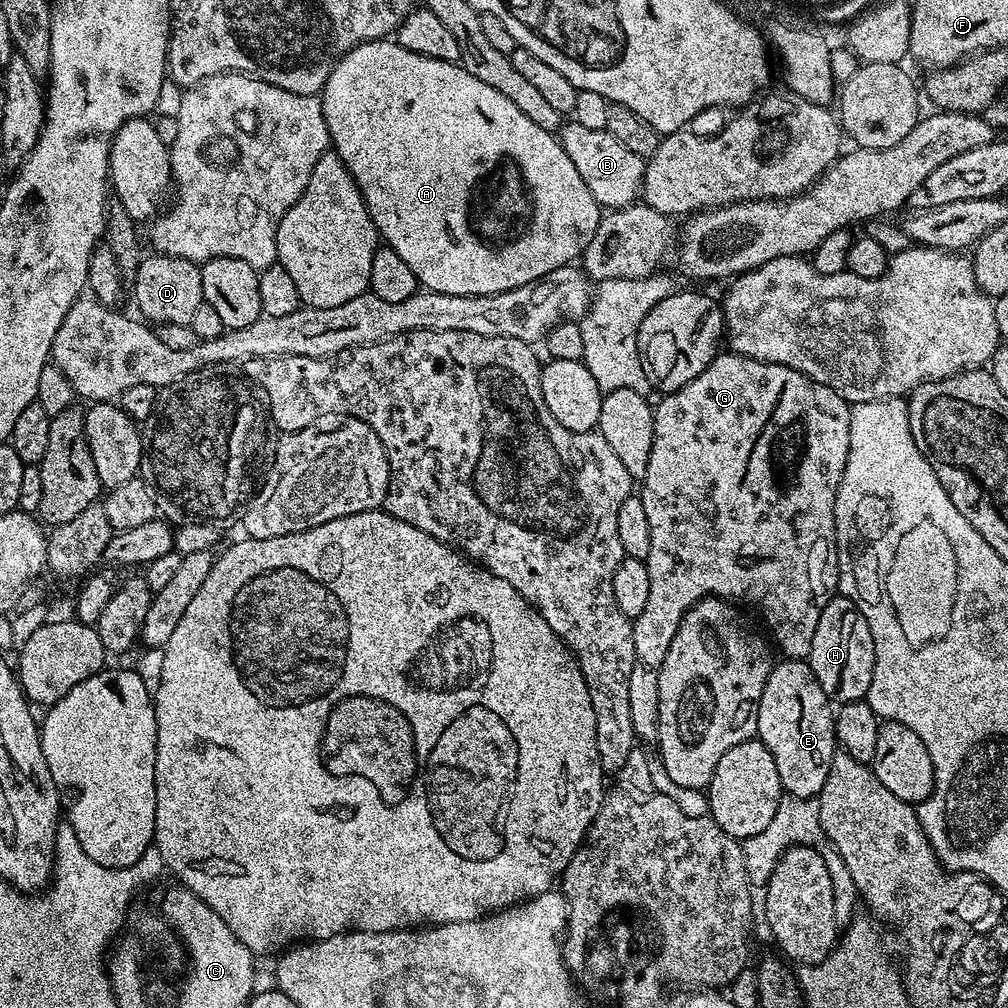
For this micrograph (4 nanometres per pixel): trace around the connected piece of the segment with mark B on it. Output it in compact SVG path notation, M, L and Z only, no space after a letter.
M575 122L565 123L559 129L558 139L566 154L570 154L570 162L574 162L578 174L582 174L582 182L590 186L590 194L594 194L601 209L625 208L628 204L637 203L644 183L645 157L634 154L634 150L626 150L626 146L622 146L622 142L618 142L618 138L614 138L607 130L589 130L588 127Z

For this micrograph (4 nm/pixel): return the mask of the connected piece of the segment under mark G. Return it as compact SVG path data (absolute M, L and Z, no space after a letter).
M724 350L724 351L721 351L721 352L720 352L720 353L719 353L719 354L717 354L717 356L715 356L715 358L713 358L713 360L712 360L712 361L711 361L711 362L710 362L710 366L706 366L706 370L702 370L702 374L698 374L698 378L694 378L694 379L693 379L693 380L691 380L691 381L690 381L690 382L686 382L686 386L682 386L682 387L681 387L681 388L675 388L675 390L673 390L673 391L672 391L672 392L670 392L670 393L667 393L667 394L664 394L664 395L661 395L661 396L660 396L660 397L659 397L659 398L660 398L660 399L661 399L661 400L660 400L660 405L659 405L659 404L658 404L658 403L657 403L657 404L656 404L656 405L655 405L655 408L654 408L654 442L653 442L653 443L652 443L652 449L651 449L651 450L650 450L650 466L646 466L646 474L645 474L645 475L644 475L644 476L643 476L643 478L642 478L642 484L644 484L644 489L642 489L642 490L640 490L640 489L639 489L639 492L638 492L638 495L639 495L639 497L640 497L640 501L642 501L642 502L643 502L643 504L644 504L644 505L645 505L645 506L646 506L646 519L648 519L648 520L649 520L649 522L650 522L650 554L649 554L649 555L648 555L648 558L647 558L647 561L646 561L646 563L647 563L647 565L648 565L648 573L649 573L649 574L650 574L650 594L649 594L649 596L648 596L648 598L647 598L647 601L646 601L646 606L645 606L645 607L644 607L644 608L643 608L643 609L642 609L642 614L638 614L638 615L637 615L637 616L636 616L636 617L634 617L634 619L633 619L633 620L632 620L632 633L633 633L633 634L634 634L634 670L630 670L630 718L631 718L631 719L632 719L632 721L634 721L634 734L635 734L635 735L636 735L636 738L637 738L637 741L640 741L640 742L644 742L644 740L652 740L652 741L655 741L655 740L656 740L656 739L657 739L657 737L658 737L658 670L662 670L662 658L666 658L666 650L670 650L670 642L674 642L674 634L675 634L675 633L676 633L676 631L677 631L677 630L678 630L678 626L679 626L679 625L680 625L680 623L681 623L681 622L682 622L682 618L683 618L683 617L684 617L684 615L685 615L685 614L686 614L686 610L690 610L690 606L694 606L694 605L695 605L695 604L696 604L696 603L698 603L698 602L699 602L699 601L700 601L700 600L703 600L703 599L704 599L704 597L705 597L705 596L718 596L718 597L721 597L721 598L727 598L727 599L729 599L729 600L731 600L731 601L733 601L733 602L741 602L741 601L740 601L740 600L745 600L745 602L746 602L746 603L748 603L748 604L757 604L757 606L758 606L758 607L760 607L760 612L761 612L761 614L762 614L762 615L764 615L764 624L765 624L765 626L766 626L766 627L768 627L768 628L769 628L769 630L770 630L770 631L772 631L772 636L773 636L773 637L772 637L772 636L771 636L771 639L772 639L772 640L773 640L773 641L774 641L774 644L775 644L775 640L774 640L774 639L776 639L776 644L777 644L777 646L778 646L778 647L780 647L780 648L781 648L781 650L782 650L782 651L784 651L784 653L783 653L783 655L784 655L784 656L785 656L785 657L788 657L788 658L791 658L791 659L793 659L793 660L802 660L802 659L805 659L805 658L806 658L806 657L808 657L808 655L809 655L809 654L810 654L810 642L814 642L814 630L815 630L815 629L816 629L816 628L817 628L817 626L818 626L818 618L819 618L819 617L820 617L820 615L821 615L821 614L822 614L822 610L823 610L823 609L824 609L824 605L825 605L825 603L826 603L826 595L825 595L825 596L824 596L824 583L826 583L826 582L827 582L827 580L830 580L830 577L831 577L831 576L832 576L832 575L833 575L833 572L834 572L834 549L835 549L835 546L836 546L836 519L835 519L835 518L834 518L834 504L835 504L835 502L836 502L836 495L837 495L837 494L838 494L838 486L839 486L839 485L840 485L840 483L841 483L841 482L842 482L842 474L843 474L843 473L844 473L844 471L845 471L845 470L846 470L846 458L847 458L847 457L848 457L848 455L849 455L849 454L850 454L850 414L851 414L851 413L852 413L852 410L851 410L851 407L850 407L850 405L849 405L849 403L848 403L848 401L846 401L846 400L844 400L844 399L843 399L843 398L842 398L842 397L841 397L841 396L839 396L839 395L838 395L838 393L836 393L836 392L835 392L835 391L834 391L834 390L833 390L833 389L832 389L832 388L831 388L831 387L830 387L830 386L822 386L822 385L821 385L821 384L815 384L815 382L814 382L814 381L813 381L813 380L812 380L812 379L810 379L810 377L808 377L808 376L803 376L803 375L802 375L802 374L801 374L801 372L799 372L799 371L798 371L798 370L794 370L794 369L793 369L793 368L791 368L791 367L790 367L790 366L782 366L782 365L781 365L781 364L771 364L771 363L770 363L770 362L762 362L762 361L761 361L761 360L755 360L755 359L754 359L754 358L746 358L746 357L745 357L745 356L739 356L739 355L738 355L738 354L737 354L737 353L736 353L736 352L733 352L733 351L731 351L731 350Z

